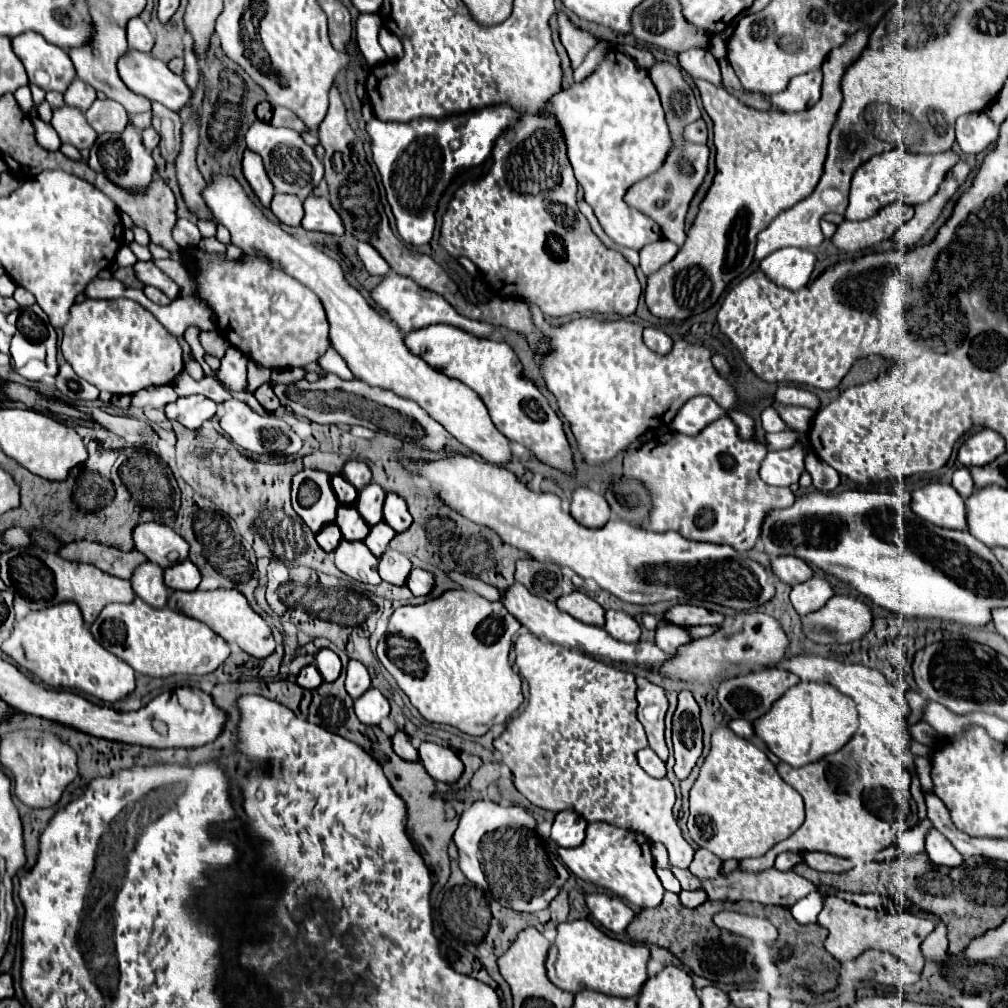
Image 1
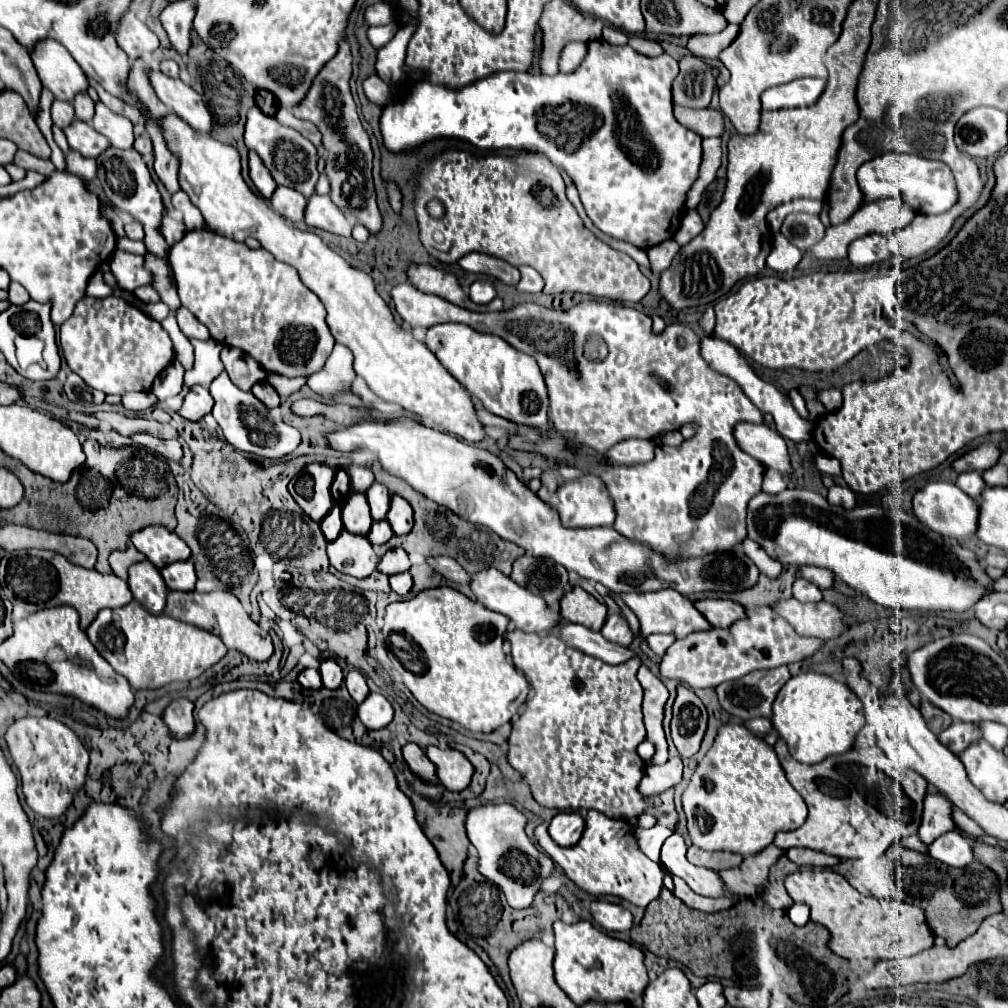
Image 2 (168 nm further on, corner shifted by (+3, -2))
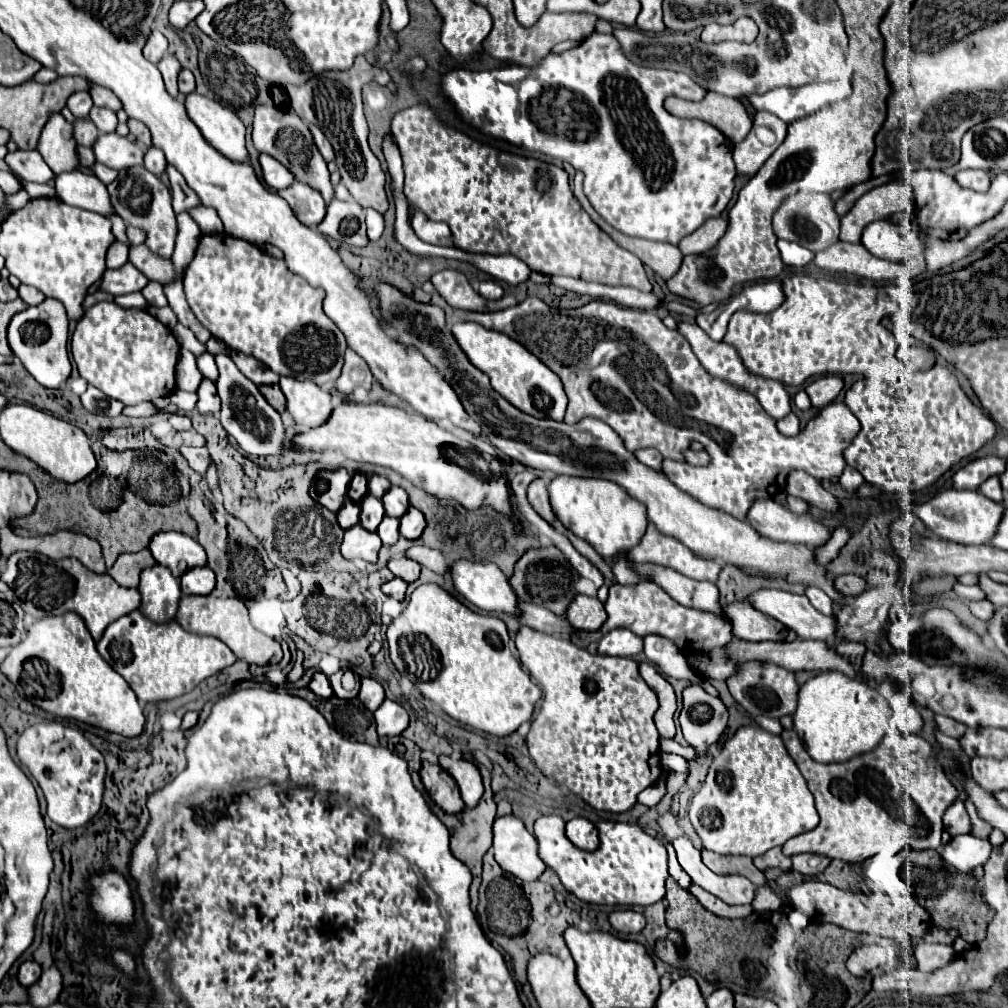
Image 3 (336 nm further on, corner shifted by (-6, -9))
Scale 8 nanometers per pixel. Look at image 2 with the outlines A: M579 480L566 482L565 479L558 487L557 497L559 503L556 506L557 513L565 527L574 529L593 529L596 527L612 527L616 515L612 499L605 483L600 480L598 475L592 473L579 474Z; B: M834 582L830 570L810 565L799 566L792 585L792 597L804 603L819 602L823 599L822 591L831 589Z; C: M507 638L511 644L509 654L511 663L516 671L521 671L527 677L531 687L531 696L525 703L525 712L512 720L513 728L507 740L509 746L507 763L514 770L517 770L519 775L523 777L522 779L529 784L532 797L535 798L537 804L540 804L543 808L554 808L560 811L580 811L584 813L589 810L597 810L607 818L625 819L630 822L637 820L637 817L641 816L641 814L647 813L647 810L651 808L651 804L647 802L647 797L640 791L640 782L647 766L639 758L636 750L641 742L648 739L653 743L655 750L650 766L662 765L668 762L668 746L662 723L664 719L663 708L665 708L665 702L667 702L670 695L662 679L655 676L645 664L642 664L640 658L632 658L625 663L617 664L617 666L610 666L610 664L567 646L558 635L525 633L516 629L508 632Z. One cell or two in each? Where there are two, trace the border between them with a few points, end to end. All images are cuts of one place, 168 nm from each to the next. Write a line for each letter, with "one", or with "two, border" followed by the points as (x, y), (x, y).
A: one
B: two, border (796, 577), (802, 577), (814, 583), (822, 590)
C: two, border (642, 664), (637, 669), (635, 676), (643, 692), (641, 714), (646, 738)

